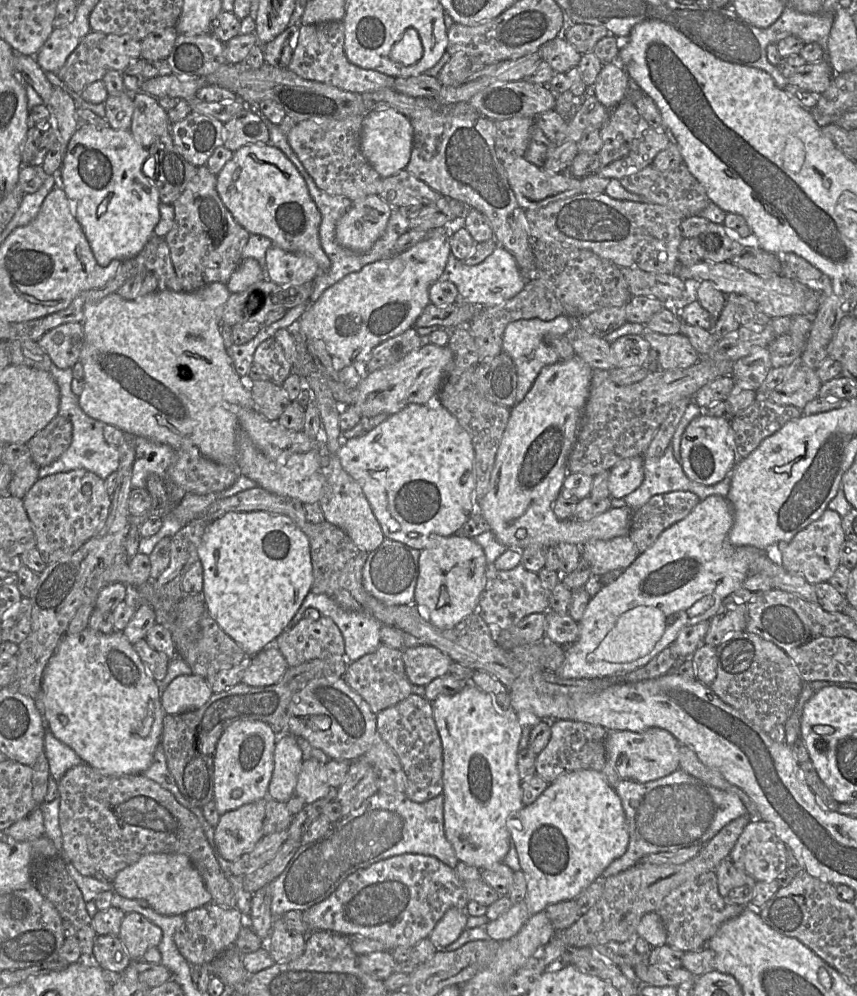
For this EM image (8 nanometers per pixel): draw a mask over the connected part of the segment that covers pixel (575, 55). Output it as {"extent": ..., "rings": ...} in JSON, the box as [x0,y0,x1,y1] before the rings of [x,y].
{"extent":[538,36,582,73],"rings":[[[562,36],[545,43],[538,52],[542,61],[546,61],[555,73],[567,72],[577,67],[582,57],[582,54]]]}

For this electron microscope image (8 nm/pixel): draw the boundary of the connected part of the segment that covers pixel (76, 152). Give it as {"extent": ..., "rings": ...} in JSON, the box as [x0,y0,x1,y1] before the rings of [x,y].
{"extent":[60,125,160,267],"rings":[[[87,125],[81,128],[78,128],[74,135],[71,137],[66,152],[63,156],[62,166],[60,169],[61,179],[63,183],[63,190],[71,202],[71,211],[79,224],[81,225],[83,232],[89,242],[92,253],[96,262],[101,267],[106,267],[110,264],[112,260],[119,260],[121,262],[129,260],[137,256],[147,242],[151,239],[154,228],[159,222],[160,213],[159,213],[159,191],[157,189],[155,181],[151,180],[149,177],[145,176],[142,168],[147,158],[151,157],[153,159],[153,174],[155,171],[155,159],[150,155],[149,149],[143,147],[139,144],[131,134],[130,130],[114,130],[112,128],[98,128],[93,125]]]}

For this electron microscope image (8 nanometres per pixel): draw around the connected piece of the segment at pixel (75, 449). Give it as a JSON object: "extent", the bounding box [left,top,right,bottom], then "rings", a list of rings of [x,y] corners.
{"extent":[38,363,118,480],"rings":[[[52,363],[50,373],[54,377],[60,389],[58,415],[67,418],[72,423],[72,441],[68,449],[56,461],[39,469],[38,477],[43,478],[56,473],[85,469],[105,480],[111,473],[118,469],[118,447],[109,445],[104,440],[103,427],[105,424],[91,418],[81,409],[79,405],[79,397],[71,390],[71,381],[73,378],[72,370],[70,368],[58,368]]]}

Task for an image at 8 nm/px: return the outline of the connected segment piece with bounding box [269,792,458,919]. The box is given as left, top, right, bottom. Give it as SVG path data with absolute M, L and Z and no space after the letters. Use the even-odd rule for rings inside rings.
M377 792L365 799L347 816L333 822L322 837L300 846L283 872L269 884L272 891L270 910L273 919L292 910L304 911L326 899L353 872L366 868L377 861L405 853L433 856L450 868L455 868L458 859L444 833L442 793L418 803L410 800L404 792L400 794Z

